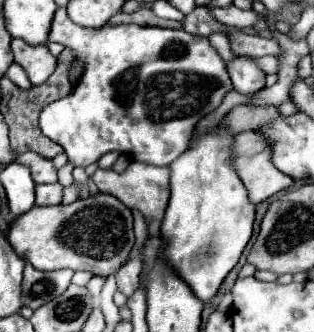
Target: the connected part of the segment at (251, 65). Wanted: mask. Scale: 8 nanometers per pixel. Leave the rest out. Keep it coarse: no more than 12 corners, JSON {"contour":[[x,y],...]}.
{"contour":[[246,56],[228,62],[234,88],[252,94],[264,88],[266,72]]}

